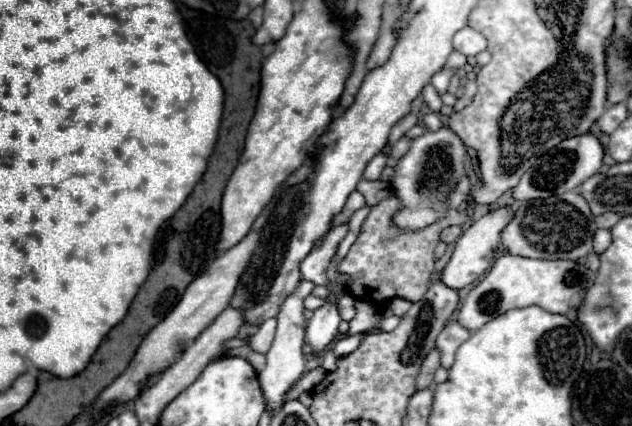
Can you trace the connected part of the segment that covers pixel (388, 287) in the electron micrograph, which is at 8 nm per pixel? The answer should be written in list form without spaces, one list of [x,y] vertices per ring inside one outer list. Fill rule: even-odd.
[[[463,176],[447,198],[445,216],[423,230],[403,230],[393,226],[393,214],[401,208],[401,202],[395,196],[395,192],[389,192],[387,198],[383,198],[377,206],[371,208],[369,216],[361,224],[361,232],[355,244],[349,248],[347,256],[337,264],[339,274],[351,276],[351,282],[347,284],[349,294],[353,298],[367,300],[367,302],[371,302],[373,298],[377,300],[375,304],[385,304],[393,298],[419,302],[425,296],[429,284],[433,282],[433,274],[437,270],[437,260],[433,258],[433,252],[439,244],[441,230],[453,224],[465,224],[473,214],[471,188],[473,188],[471,178]],[[463,202],[467,202],[467,208],[459,210]]]

